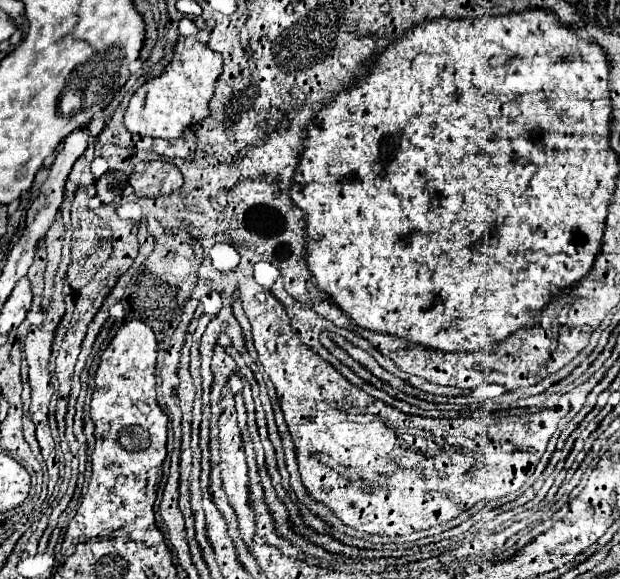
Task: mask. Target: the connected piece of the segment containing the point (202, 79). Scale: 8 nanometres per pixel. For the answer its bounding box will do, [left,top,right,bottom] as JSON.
[124,19,222,139]

